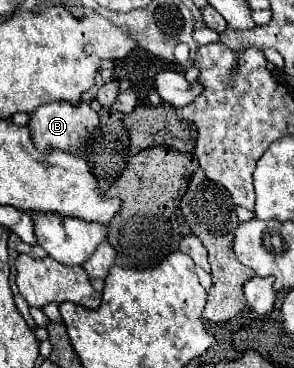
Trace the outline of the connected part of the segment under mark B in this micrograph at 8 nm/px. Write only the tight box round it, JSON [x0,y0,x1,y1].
[30,101,98,155]

